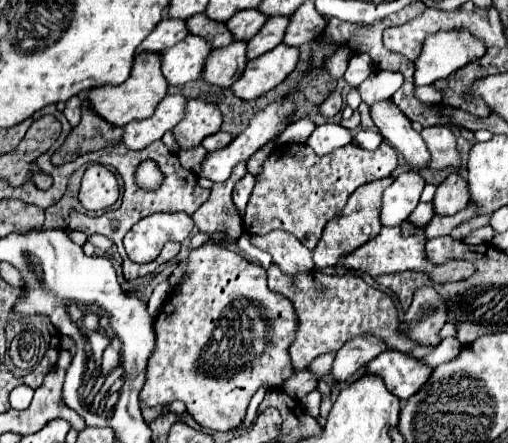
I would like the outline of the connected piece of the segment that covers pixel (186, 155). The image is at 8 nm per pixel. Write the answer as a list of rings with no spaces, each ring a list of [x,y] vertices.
[[[193,147],[193,149],[183,149],[183,151],[179,151],[177,155],[179,155],[179,159],[181,159],[181,165],[185,167],[185,169],[191,169],[191,171],[199,171],[199,165],[201,165],[201,159],[205,157],[205,149],[203,147]]]

